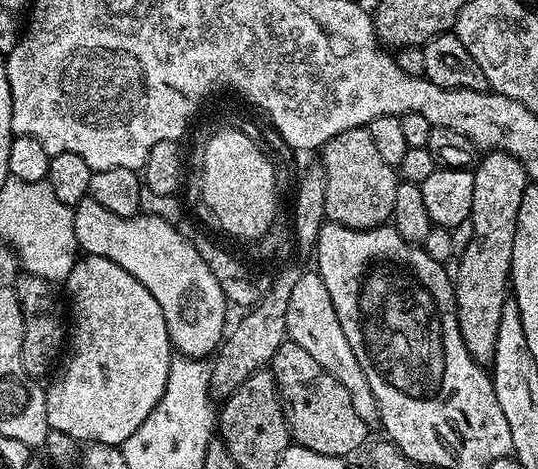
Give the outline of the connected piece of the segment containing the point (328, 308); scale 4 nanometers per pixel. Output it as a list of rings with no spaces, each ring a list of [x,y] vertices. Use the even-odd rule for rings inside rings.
[[[318,272],[300,273],[297,284],[293,284],[287,313],[287,336],[290,341],[301,344],[301,348],[305,348],[305,352],[309,352],[309,356],[313,356],[313,360],[317,360],[317,364],[325,368],[325,372],[329,372],[344,386],[349,392],[349,400],[353,400],[357,416],[361,416],[367,427],[375,428],[380,425],[379,409],[373,396],[373,388],[369,388],[369,380],[361,364],[357,364],[357,356],[353,356],[349,340],[345,340],[341,320],[337,320],[337,308],[333,308],[329,288],[325,288],[325,280]]]

